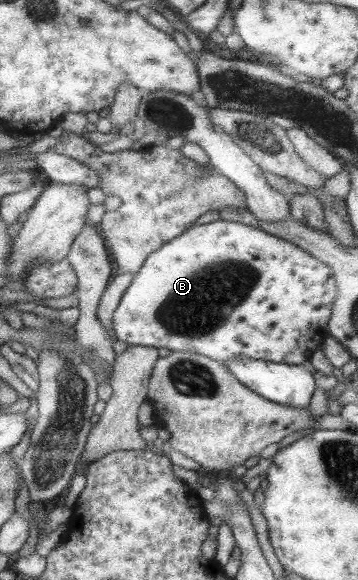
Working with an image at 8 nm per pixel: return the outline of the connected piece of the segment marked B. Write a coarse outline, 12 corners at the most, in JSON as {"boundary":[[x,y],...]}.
{"boundary":[[237,221],[153,253],[118,339],[308,365],[332,269]]}

